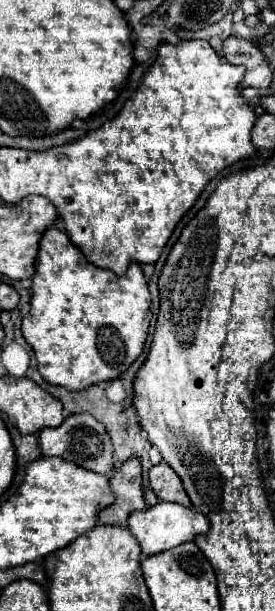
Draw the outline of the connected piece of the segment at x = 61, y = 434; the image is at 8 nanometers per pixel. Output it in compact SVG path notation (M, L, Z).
M77 413L77 415L69 415L61 427L57 429L43 429L39 433L39 445L43 449L45 457L63 457L67 461L73 461L75 465L89 469L93 473L101 473L101 475L111 475L115 465L113 465L113 445L111 439L103 427L103 423L99 423L93 415L89 413Z

